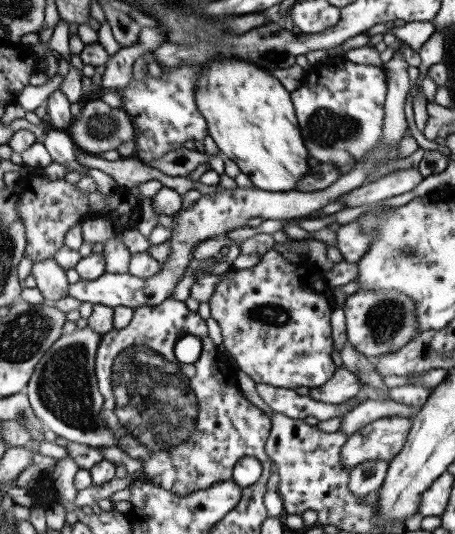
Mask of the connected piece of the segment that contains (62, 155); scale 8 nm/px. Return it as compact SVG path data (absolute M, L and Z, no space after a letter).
M44 126L40 130L39 135L39 140L44 148L46 148L52 162L64 165L64 167L68 168L69 172L83 172L84 176L87 175L87 168L81 167L76 158L74 158L73 141L66 131Z

